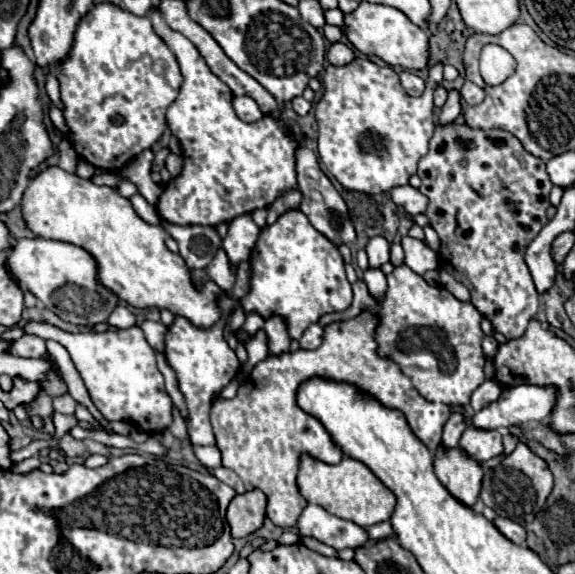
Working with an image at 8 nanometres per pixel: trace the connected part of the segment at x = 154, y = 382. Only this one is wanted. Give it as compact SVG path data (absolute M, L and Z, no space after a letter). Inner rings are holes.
M28 321L22 331L42 339L54 339L66 347L86 383L92 403L108 421L132 421L146 433L160 433L170 427L174 403L158 371L156 351L148 345L140 327L106 333L68 333L48 323Z

